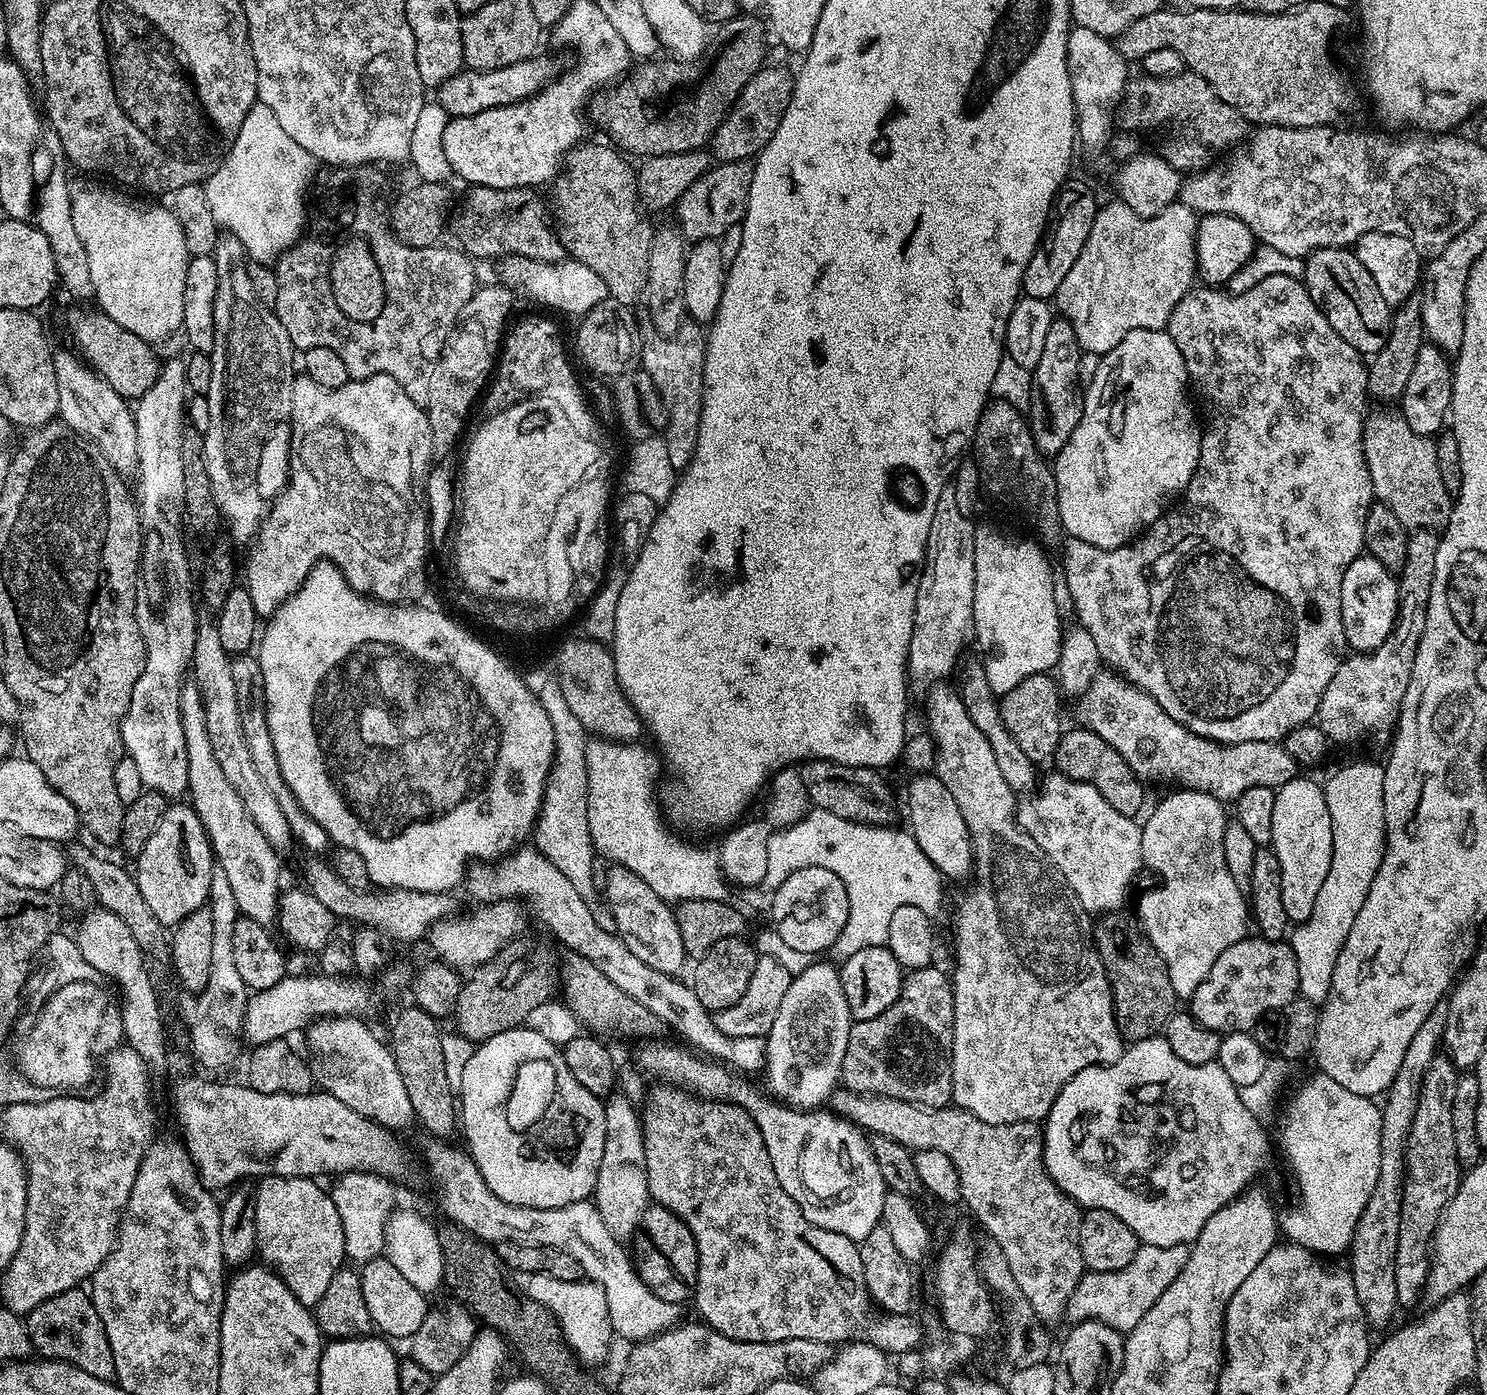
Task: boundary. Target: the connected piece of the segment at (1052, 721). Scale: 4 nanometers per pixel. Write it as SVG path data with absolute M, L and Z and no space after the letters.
M1044 673L1031 675L999 697L999 712L1005 728L1023 753L1037 764L1051 761L1055 757L1058 742L1063 736L1060 696L1062 694L1057 681L1049 673Z

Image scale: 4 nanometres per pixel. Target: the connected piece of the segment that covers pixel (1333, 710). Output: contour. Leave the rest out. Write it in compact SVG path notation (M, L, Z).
M1413 531L1409 535L1406 562L1398 573L1400 609L1396 612L1396 625L1390 630L1386 642L1372 652L1345 655L1320 699L1318 725L1329 741L1344 744L1347 740L1360 740L1375 732L1389 737L1395 729L1406 686L1410 686L1414 654L1418 642L1422 642L1422 630L1426 630L1430 586L1434 586L1434 558L1438 558L1441 542L1435 531Z

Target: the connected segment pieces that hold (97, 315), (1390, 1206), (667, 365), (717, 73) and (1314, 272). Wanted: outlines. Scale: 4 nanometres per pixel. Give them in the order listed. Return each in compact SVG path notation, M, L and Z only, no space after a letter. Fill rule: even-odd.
M76 306L72 313L68 316L68 324L72 327L72 340L75 351L81 360L88 364L101 376L106 382L110 382L110 386L114 386L114 390L118 390L118 394L123 396L129 402L139 400L142 394L146 394L146 390L150 390L150 386L154 386L154 382L160 373L162 363L161 357L156 357L156 352L151 343L142 338L138 338L138 334L130 334L130 330L122 330L122 326L118 326L118 322L114 322L106 313L93 310L87 312L87 307Z
M1441 1001L1426 1016L1425 1022L1419 1026L1406 1050L1406 1058L1395 1075L1388 1091L1384 1094L1381 1112L1381 1169L1378 1170L1378 1182L1374 1182L1374 1191L1370 1194L1370 1202L1366 1202L1366 1210L1362 1210L1362 1218L1358 1218L1356 1229L1352 1235L1350 1253L1352 1252L1352 1268L1350 1275L1354 1282L1354 1290L1358 1290L1358 1302L1362 1302L1364 1317L1373 1329L1389 1327L1388 1320L1397 1311L1397 1286L1394 1283L1393 1262L1398 1240L1398 1223L1401 1222L1401 1202L1403 1200L1405 1170L1405 1150L1408 1145L1410 1126L1417 1112L1417 1100L1420 1097L1420 1084L1423 1071L1435 1060L1444 1037L1449 1008L1447 1001Z
M684 322L674 335L652 338L652 341L642 348L642 360L644 356L644 368L649 376L647 379L651 387L658 390L664 403L666 423L662 429L662 439L666 442L666 451L670 454L670 466L678 470L688 467L698 442L700 407L704 397L705 343L705 329L695 322Z
M740 14L721 27L724 29L720 32L720 56L713 58L712 65L701 76L695 76L688 69L691 67L672 58L637 63L623 80L597 92L588 101L586 112L591 123L593 120L609 136L607 139L629 157L703 149L742 94L746 82L765 67L766 24L758 17Z
M1351 247L1323 248L1310 253L1304 260L1303 281L1310 298L1314 298L1322 314L1328 318L1330 326L1334 326L1334 330L1338 330L1338 334L1346 338L1346 342L1350 342L1350 346L1354 346L1354 350L1358 350L1361 356L1371 358L1382 350L1382 346L1386 346L1392 325L1392 306L1386 302L1386 298L1382 298L1370 270L1366 270L1362 262L1358 262L1356 253Z

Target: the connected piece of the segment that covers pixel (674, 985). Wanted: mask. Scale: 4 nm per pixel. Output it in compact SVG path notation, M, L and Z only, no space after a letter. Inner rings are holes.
M522 846L487 866L473 867L465 875L462 884L465 889L468 887L469 894L476 902L528 900L535 916L554 934L563 949L590 961L614 986L624 994L629 994L636 1002L641 1002L642 1006L663 1021L670 1030L672 1028L682 1035L687 1045L703 1055L744 1074L759 1069L761 1071L767 1065L765 1037L751 1035L734 1038L718 1030L715 1017L699 1001L691 985L685 981L682 983L677 977L651 969L646 962L641 962L634 954L630 954L624 940L617 933L610 930L608 932L599 926L595 921L595 911L586 906L570 879L535 847Z

